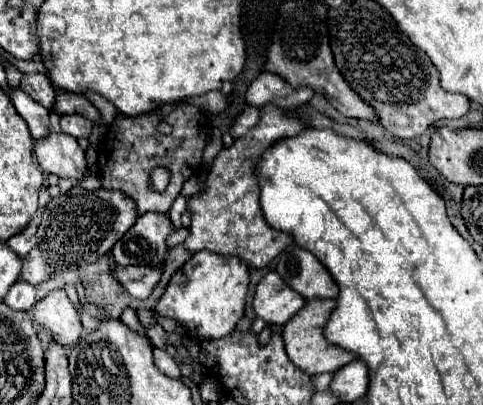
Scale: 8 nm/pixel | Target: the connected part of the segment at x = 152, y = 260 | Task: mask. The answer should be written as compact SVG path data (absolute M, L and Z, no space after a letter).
M144 213L112 247L112 255L122 267L164 267L168 261L166 237L172 231L174 225L166 213Z

